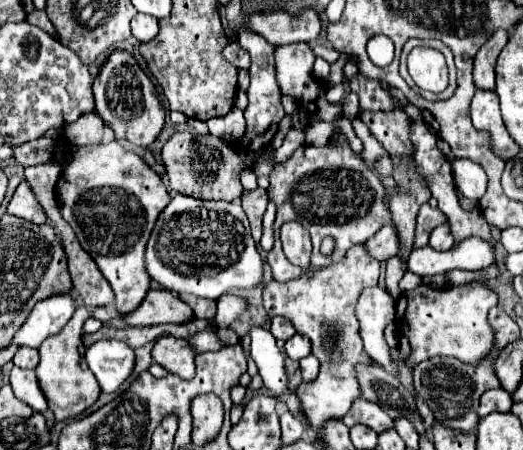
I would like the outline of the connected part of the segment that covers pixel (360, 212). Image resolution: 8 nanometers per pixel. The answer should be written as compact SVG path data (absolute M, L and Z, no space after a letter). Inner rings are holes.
M337 135L335 143L323 149L309 149L301 147L293 153L293 157L285 163L273 167L271 185L267 189L269 199L277 207L275 217L275 245L267 253L267 263L273 269L275 281L289 281L301 275L295 265L291 265L281 249L279 241L279 227L285 221L297 221L305 225L305 229L313 237L313 265L329 265L331 261L343 261L345 253L353 245L361 245L371 239L383 225L391 223L391 211L385 205L387 191L379 177L363 163L363 159L353 153L345 135ZM323 237L335 239L333 255L323 255L319 251Z

